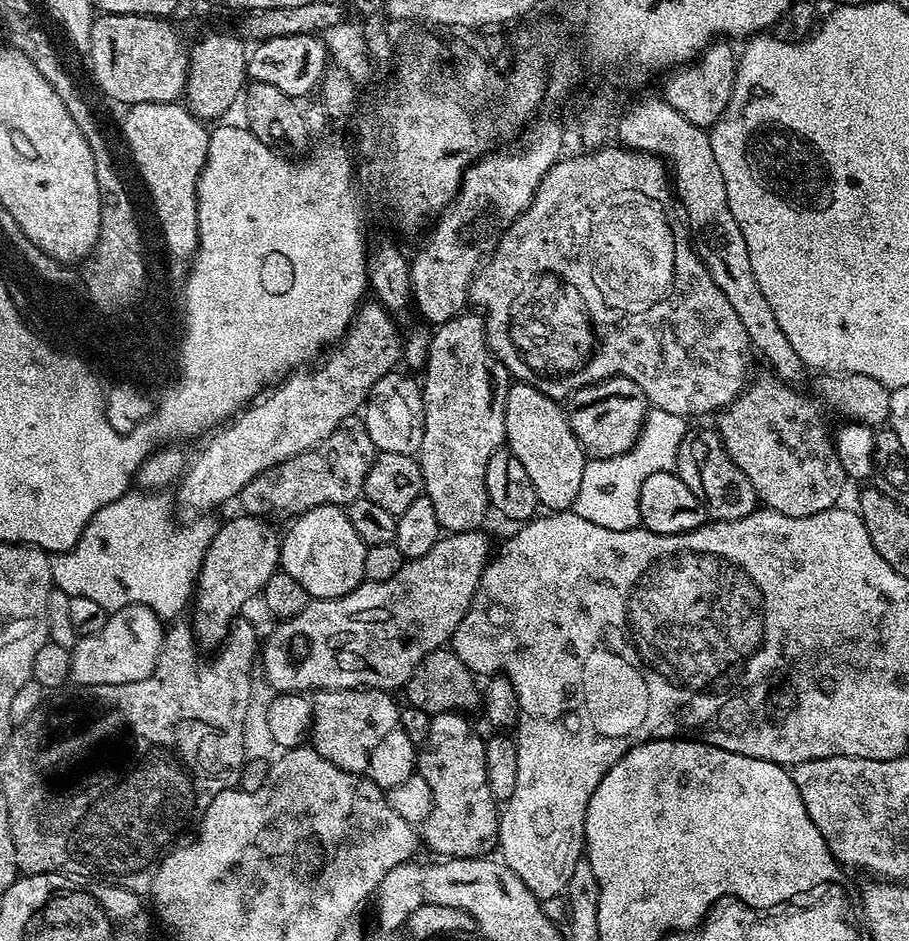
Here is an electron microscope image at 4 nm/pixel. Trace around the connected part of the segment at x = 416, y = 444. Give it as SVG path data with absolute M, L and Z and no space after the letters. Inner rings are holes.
M400 370L387 372L370 390L362 409L362 419L370 434L370 442L380 452L416 456L422 446L424 429L424 394L419 383L416 384Z

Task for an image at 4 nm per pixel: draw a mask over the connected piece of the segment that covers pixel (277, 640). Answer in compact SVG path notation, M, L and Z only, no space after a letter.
M483 531L475 532L453 532L441 535L438 542L434 542L434 547L430 549L430 554L422 554L422 558L409 560L394 574L394 578L386 578L386 582L374 582L364 580L350 594L339 596L333 600L309 599L306 610L302 614L294 614L294 618L281 620L275 626L276 629L268 636L268 641L263 641L262 651L258 660L264 663L264 676L268 679L268 684L273 689L273 693L298 692L301 694L311 693L313 690L327 690L330 688L363 688L365 690L393 690L392 688L403 689L408 679L414 674L414 670L419 663L432 651L443 649L451 641L452 635L456 632L456 627L462 622L462 618L468 612L468 607L472 605L472 599L476 596L476 587L480 584L480 579L484 573L484 567L488 565L490 551L488 552L488 540L483 536Z

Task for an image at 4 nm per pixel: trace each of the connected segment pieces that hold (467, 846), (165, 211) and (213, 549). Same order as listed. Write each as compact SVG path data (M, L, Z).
M463 711L431 717L429 736L419 745L416 758L416 772L426 778L432 795L430 818L422 826L422 844L440 858L487 857L500 839L500 812L486 778L484 740L467 718Z
M142 102L131 105L125 112L128 113L124 116L124 140L152 195L151 205L160 210L169 243L178 253L196 255L200 241L196 191L208 153L209 129L180 102Z
M239 514L233 520L221 523L216 529L214 538L204 555L204 561L200 567L200 575L196 577L196 587L194 589L194 608L196 613L190 619L190 627L199 643L204 644L211 650L219 649L226 637L228 630L232 627L236 616L252 599L259 597L264 591L266 582L280 568L280 541L281 533L276 533L277 525L259 516Z

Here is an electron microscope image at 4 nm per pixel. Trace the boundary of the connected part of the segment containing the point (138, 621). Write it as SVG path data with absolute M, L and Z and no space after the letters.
M131 604L111 613L96 636L81 636L76 645L70 649L72 653L73 685L89 684L125 684L126 682L142 682L142 678L152 675L154 666L160 657L164 645L165 621L141 604Z

